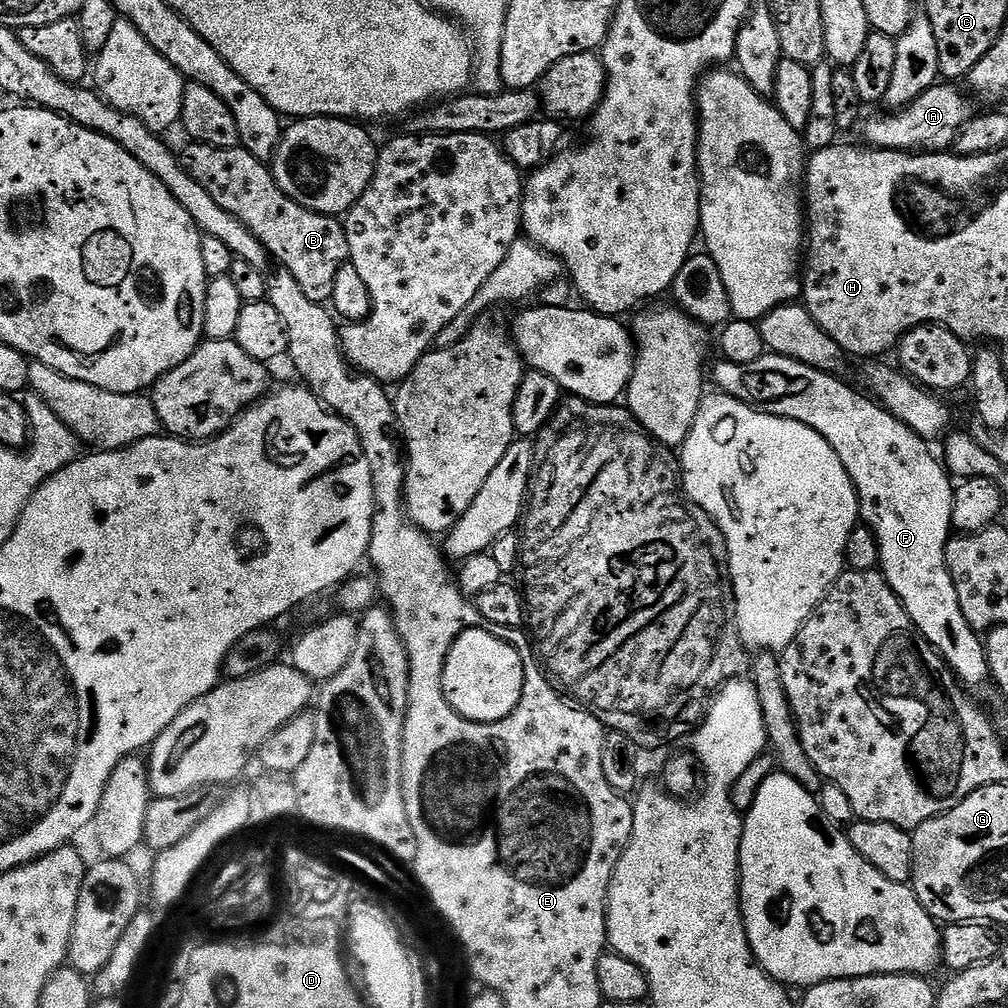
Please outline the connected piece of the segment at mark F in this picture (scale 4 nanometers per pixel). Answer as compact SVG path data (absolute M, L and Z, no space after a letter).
M765 354L759 356L758 358L754 358L754 362L750 362L749 364L735 364L734 362L730 362L726 359L721 359L719 361L720 365L717 366L713 372L710 372L710 376L716 379L716 384L721 393L725 396L732 396L735 400L740 400L743 404L750 404L753 408L760 409L761 412L769 412L770 414L774 414L775 416L781 416L782 418L790 418L791 420L797 420L798 422L802 422L802 426L810 426L814 430L818 430L818 434L822 434L822 438L826 438L826 442L830 442L830 446L834 446L834 454L838 454L838 458L842 458L842 462L846 466L846 474L850 474L850 478L854 482L854 486L856 487L856 493L860 495L860 514L863 520L863 523L867 525L867 527L871 528L874 535L876 535L876 545L880 548L880 559L878 561L878 568L879 571L884 573L884 577L886 578L886 582L892 589L894 590L894 594L900 599L902 602L902 606L906 610L906 614L910 614L910 618L914 622L914 626L918 631L920 631L923 636L926 638L926 642L930 642L930 646L934 646L934 650L944 659L947 663L949 668L951 668L953 674L956 676L957 680L960 681L961 685L965 689L973 690L972 688L980 688L983 686L984 683L989 683L990 680L990 673L988 670L988 649L986 647L985 641L981 639L981 637L977 634L975 630L970 626L970 622L966 622L966 614L962 614L962 606L958 606L958 590L954 590L954 578L950 578L950 570L946 570L946 554L944 551L946 550L946 546L948 545L950 537L953 535L954 529L952 526L952 494L954 491L954 480L953 477L950 475L948 469L942 463L941 457L939 455L936 456L934 453L931 452L929 441L925 440L924 437L919 436L918 434L914 434L914 430L910 430L910 426L906 426L902 423L898 418L894 418L894 414L890 414L886 411L886 409L879 404L871 395L865 394L863 396L860 392L855 392L854 389L851 388L850 385L847 384L844 380L839 380L839 375L833 374L831 372L823 372L822 370L818 370L817 368L811 368L810 366L806 366L802 362L798 362L794 358L786 358L785 356L778 356L775 354Z

